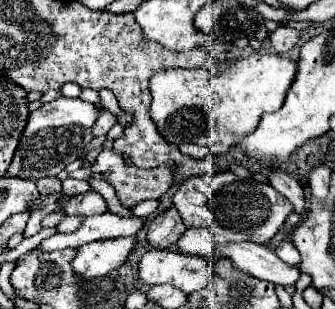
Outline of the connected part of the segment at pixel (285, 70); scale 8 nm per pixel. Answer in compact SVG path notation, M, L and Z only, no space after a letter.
M243 53L237 61L225 63L219 67L221 75L211 77L205 69L163 69L161 73L155 73L149 81L149 91L153 95L153 103L149 107L151 121L157 125L159 133L167 143L181 145L181 143L199 143L209 149L213 157L225 155L241 137L253 133L257 129L259 119L263 113L281 109L285 101L285 93L293 83L293 75L297 75L297 61L291 61L287 55L267 55L261 53Z

